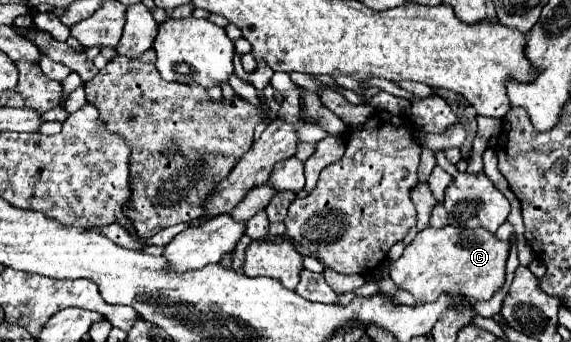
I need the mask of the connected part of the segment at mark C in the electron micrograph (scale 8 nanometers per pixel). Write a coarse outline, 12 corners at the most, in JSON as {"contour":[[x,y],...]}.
{"contour":[[427,227],[389,265],[431,303],[487,301],[505,281],[509,241],[485,229]]}

